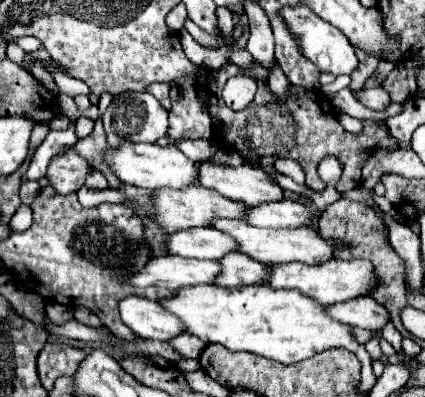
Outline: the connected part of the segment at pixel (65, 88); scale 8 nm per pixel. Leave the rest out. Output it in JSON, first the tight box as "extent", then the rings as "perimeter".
{"extent":[48,64,90,96],"perimeter":[[[48,64],[48,68],[54,72],[54,78],[56,78],[56,84],[58,84],[58,90],[62,94],[68,94],[68,96],[78,96],[78,94],[90,94],[90,88],[82,82],[82,80],[76,80],[76,78],[70,78],[70,76],[64,76],[60,74],[54,66]]]}

